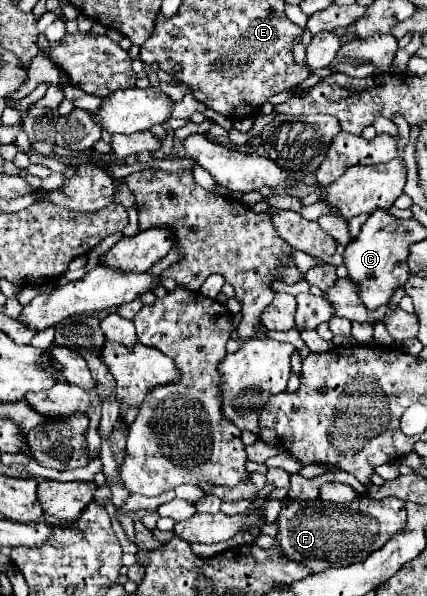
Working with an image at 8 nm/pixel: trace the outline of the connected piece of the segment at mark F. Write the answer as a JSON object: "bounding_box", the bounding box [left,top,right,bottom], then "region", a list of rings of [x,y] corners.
{"bounding_box":[278,497,406,573],"region":[[[358,497],[352,503],[330,503],[322,499],[290,503],[278,515],[278,537],[282,551],[288,559],[300,561],[318,573],[326,567],[340,567],[362,561],[372,551],[384,547],[392,535],[404,531],[406,509],[404,501],[386,497],[374,501],[370,497]]]}

